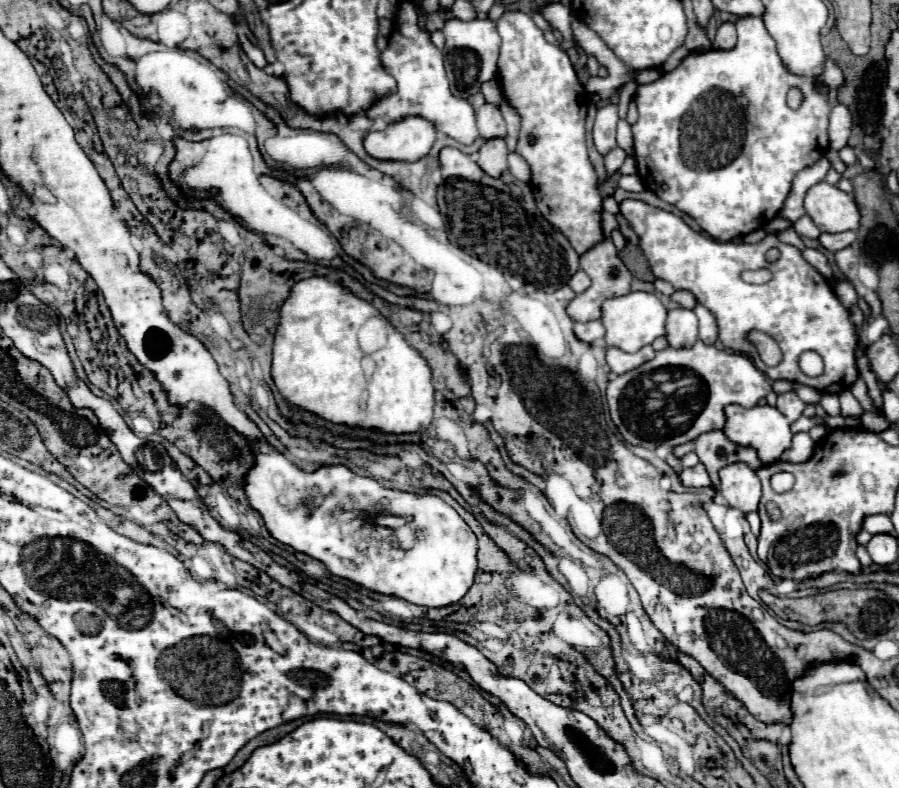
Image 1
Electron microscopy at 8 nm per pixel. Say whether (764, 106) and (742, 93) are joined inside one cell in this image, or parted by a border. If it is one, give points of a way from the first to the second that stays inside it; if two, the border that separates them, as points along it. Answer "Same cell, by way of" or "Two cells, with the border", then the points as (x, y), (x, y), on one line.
Same cell, by way of (753, 98)

